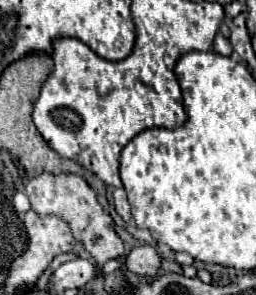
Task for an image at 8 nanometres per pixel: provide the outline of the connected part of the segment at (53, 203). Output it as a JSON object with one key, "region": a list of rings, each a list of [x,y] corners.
{"region":[[[41,173],[33,179],[29,179],[29,183],[25,185],[25,195],[29,197],[35,213],[55,215],[55,217],[67,221],[75,241],[83,243],[85,251],[97,261],[97,265],[103,265],[107,259],[113,259],[113,257],[125,257],[123,243],[113,229],[113,219],[109,215],[105,215],[103,207],[97,201],[95,191],[85,183],[83,177],[67,175],[67,173],[61,173],[61,175]]]}

